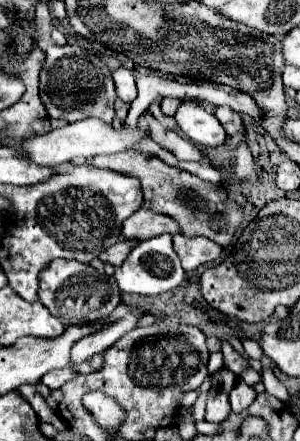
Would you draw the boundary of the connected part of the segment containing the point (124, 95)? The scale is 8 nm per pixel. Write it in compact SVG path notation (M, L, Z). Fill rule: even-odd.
M121 67L121 69L113 71L113 79L115 79L115 87L117 87L117 97L123 99L125 103L131 103L137 97L137 87L135 87L135 79L133 79L133 71Z

